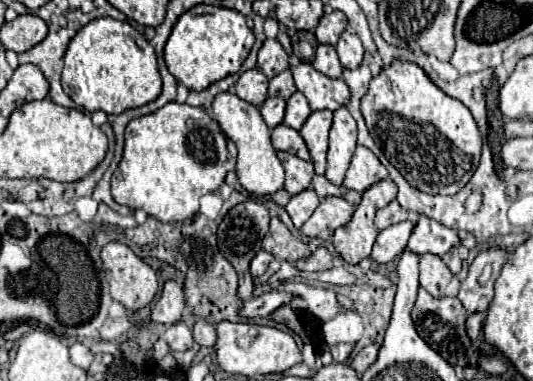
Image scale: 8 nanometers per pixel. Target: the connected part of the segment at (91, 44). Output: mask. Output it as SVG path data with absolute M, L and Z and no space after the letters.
M115 18L89 22L69 42L63 62L63 90L77 106L89 112L103 110L107 114L123 114L125 110L153 102L153 98L161 94L155 50L129 22L119 22Z

